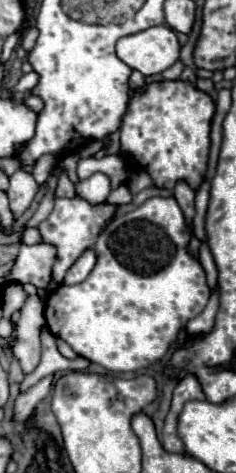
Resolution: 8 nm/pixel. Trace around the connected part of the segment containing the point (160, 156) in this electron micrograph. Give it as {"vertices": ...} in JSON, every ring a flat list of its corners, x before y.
{"vertices":[[158,81,132,91,120,125,120,157,128,169,144,171,158,189,174,189,184,181,198,191,206,181,210,131,216,115,214,99,190,81]]}

